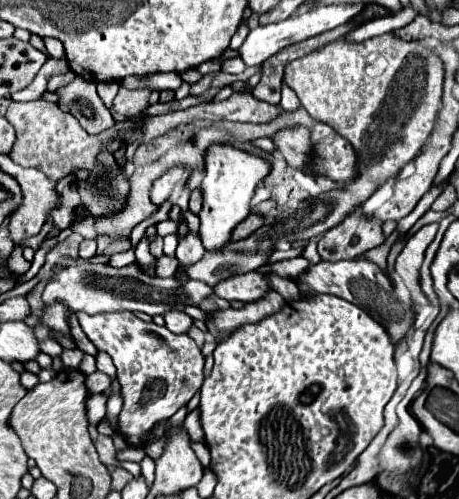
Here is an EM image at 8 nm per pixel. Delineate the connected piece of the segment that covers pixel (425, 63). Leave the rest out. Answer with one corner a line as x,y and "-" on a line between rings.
387,32
383,36
375,36
359,44
337,40
317,52
297,58
285,66
285,82
295,90
295,94
299,96
301,104
305,106
305,110
311,114
313,120
331,124
335,132
341,134
353,146
357,154
357,176
343,186
337,186
315,198
303,200
297,210
285,212
281,218
273,220
271,224
269,222
263,224
257,232
253,232
253,236
247,236
241,242
229,242
221,250
267,254
275,250
279,238
283,238
283,242
297,242
297,240
309,240
313,236
321,236
329,228
345,220
345,216
349,216
357,206
361,206
385,182
395,180
401,174
401,170
419,156
427,138
431,136
437,112
441,108
443,64
433,50
419,46
417,42
403,42
395,38
393,32

